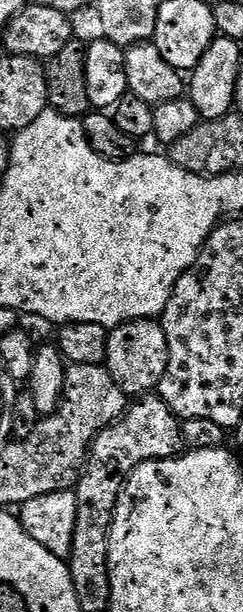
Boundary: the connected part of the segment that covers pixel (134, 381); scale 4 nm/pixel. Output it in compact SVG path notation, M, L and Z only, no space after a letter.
M159 320L126 321L109 332L104 365L114 383L118 383L124 392L125 398L139 399L159 390L162 375L166 375L168 370L169 359L170 347L166 343L166 331Z

